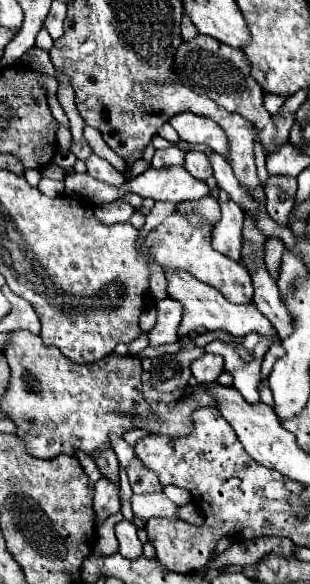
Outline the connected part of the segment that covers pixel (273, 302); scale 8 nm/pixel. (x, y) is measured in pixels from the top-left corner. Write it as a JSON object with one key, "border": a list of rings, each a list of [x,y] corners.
{"border":[[[250,255],[250,259],[254,259],[254,273],[252,273],[252,283],[254,283],[254,305],[258,307],[260,313],[264,313],[272,325],[278,331],[278,337],[284,339],[292,333],[292,319],[290,313],[286,311],[284,303],[280,301],[280,291],[278,285],[274,283],[274,279],[268,275],[266,267],[262,265],[262,259],[258,259],[256,255]]]}

